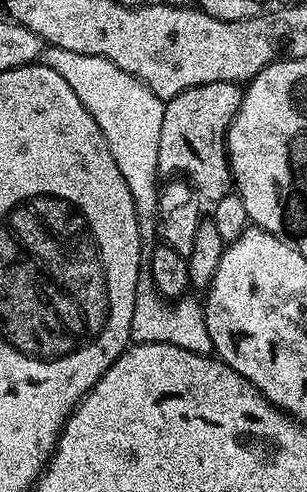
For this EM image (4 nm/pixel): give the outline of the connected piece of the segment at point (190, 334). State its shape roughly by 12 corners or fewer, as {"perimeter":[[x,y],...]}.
{"perimeter":[[140,273],[131,342],[210,355],[205,310],[167,302]]}

